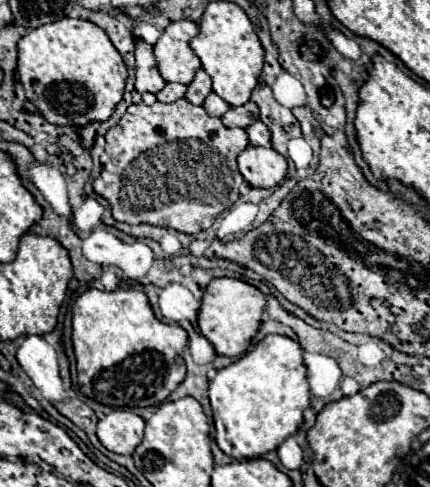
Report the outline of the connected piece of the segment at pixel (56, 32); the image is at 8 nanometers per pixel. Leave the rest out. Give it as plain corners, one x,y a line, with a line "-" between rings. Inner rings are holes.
63,17
31,29
19,41
17,73
27,99
49,123
83,127
113,115
123,97
127,67
101,27
85,19

